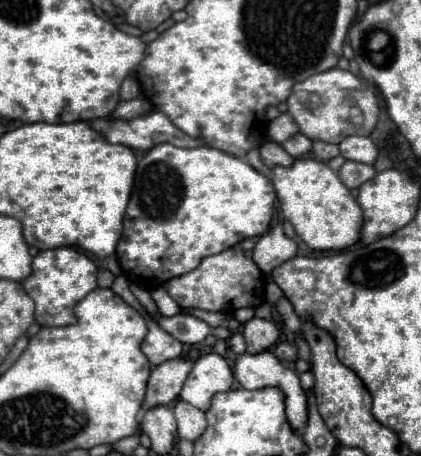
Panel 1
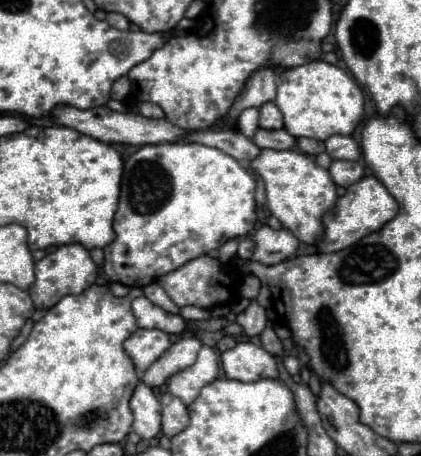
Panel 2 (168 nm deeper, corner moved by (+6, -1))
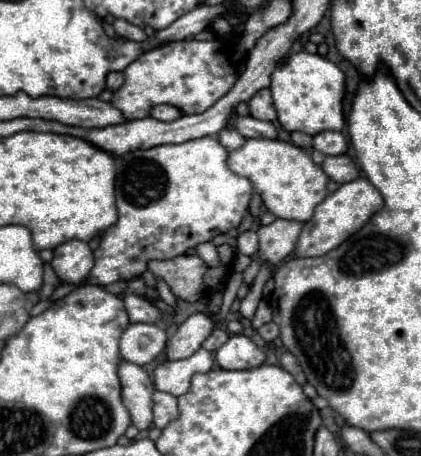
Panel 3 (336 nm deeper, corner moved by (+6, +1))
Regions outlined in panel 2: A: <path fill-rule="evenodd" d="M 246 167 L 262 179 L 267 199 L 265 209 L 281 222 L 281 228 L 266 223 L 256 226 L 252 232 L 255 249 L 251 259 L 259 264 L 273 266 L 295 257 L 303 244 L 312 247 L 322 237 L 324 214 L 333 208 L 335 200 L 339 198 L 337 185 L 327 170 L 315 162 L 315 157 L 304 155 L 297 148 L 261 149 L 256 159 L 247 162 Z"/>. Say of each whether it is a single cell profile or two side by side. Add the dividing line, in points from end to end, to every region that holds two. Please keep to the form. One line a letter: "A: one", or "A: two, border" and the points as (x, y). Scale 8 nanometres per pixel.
A: two, border (281, 227), (285, 227), (302, 244)

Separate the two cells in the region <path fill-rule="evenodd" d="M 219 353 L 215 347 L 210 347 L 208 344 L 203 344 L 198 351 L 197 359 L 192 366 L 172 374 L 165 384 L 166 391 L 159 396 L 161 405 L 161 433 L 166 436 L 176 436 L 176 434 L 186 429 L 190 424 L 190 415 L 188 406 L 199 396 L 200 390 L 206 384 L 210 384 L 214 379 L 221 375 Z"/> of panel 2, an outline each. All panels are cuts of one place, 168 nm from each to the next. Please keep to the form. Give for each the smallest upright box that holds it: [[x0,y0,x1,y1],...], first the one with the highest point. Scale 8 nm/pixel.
[[165,344,221,407],[159,390,190,437]]

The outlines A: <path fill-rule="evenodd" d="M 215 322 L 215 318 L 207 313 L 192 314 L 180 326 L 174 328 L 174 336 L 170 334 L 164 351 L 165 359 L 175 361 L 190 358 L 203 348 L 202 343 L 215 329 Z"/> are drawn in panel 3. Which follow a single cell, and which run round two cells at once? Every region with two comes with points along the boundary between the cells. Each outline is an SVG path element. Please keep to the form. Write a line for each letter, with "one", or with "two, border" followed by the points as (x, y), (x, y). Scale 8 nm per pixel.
A: one

